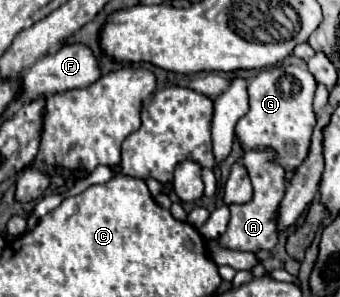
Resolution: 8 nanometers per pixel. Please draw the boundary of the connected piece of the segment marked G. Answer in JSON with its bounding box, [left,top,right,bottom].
[236,66,316,170]

